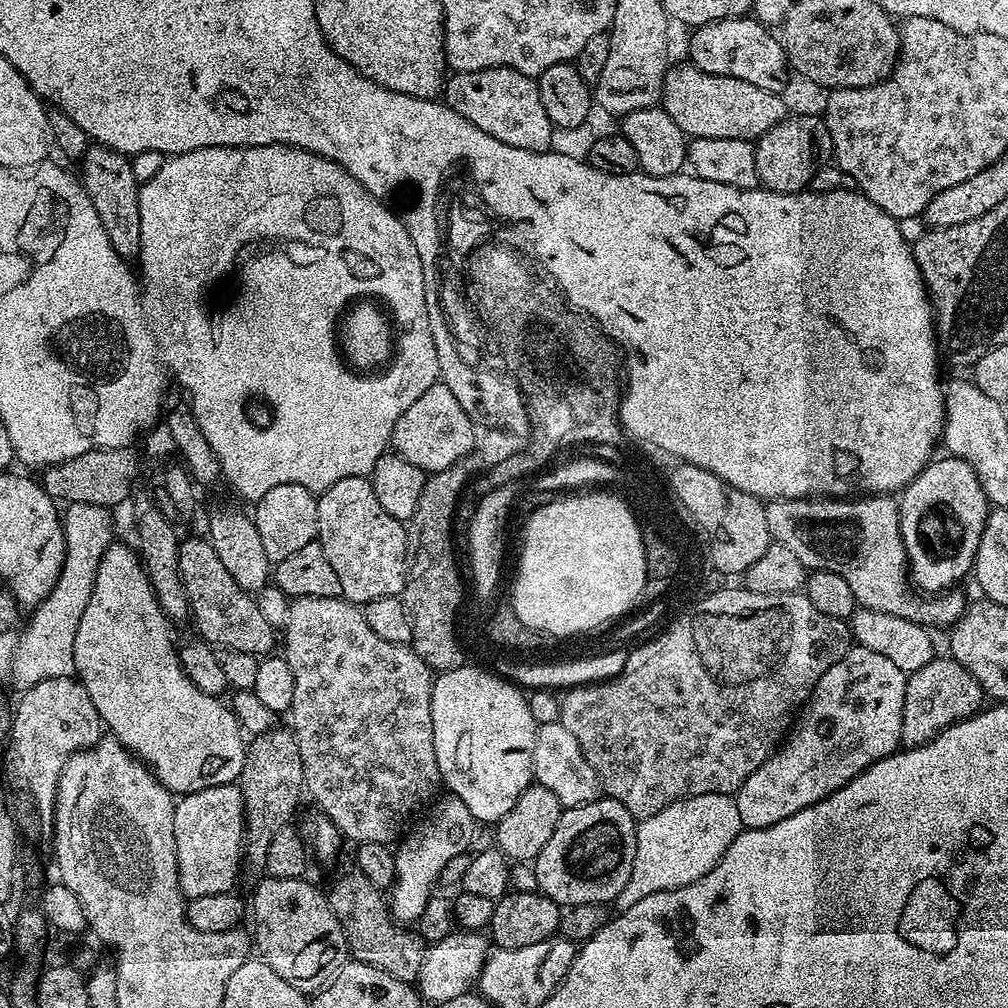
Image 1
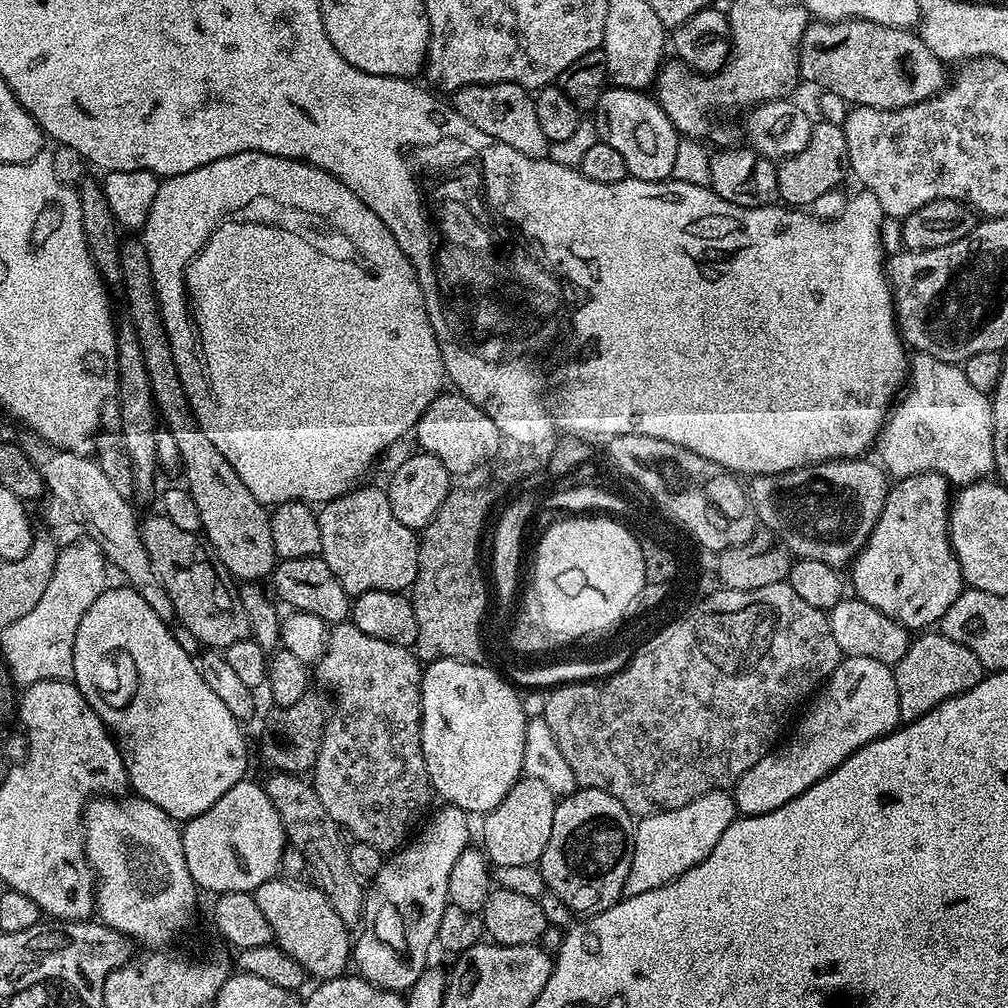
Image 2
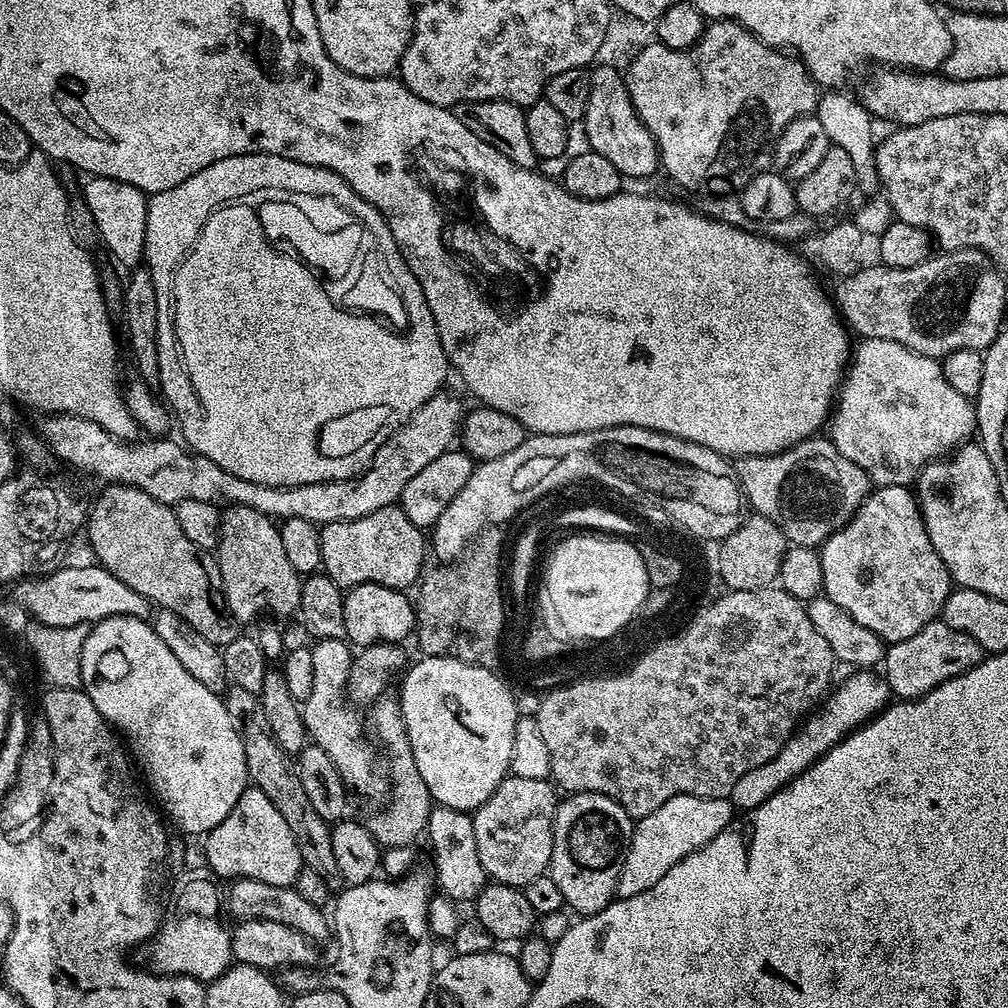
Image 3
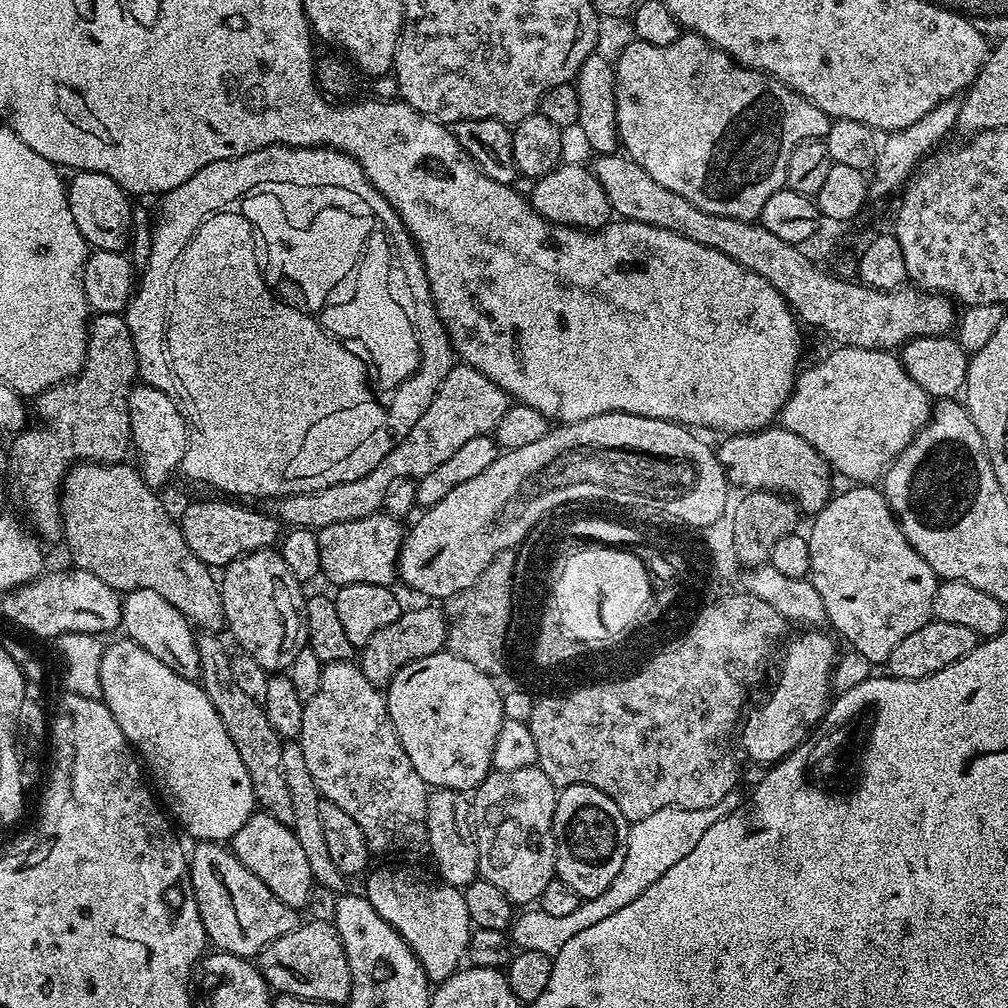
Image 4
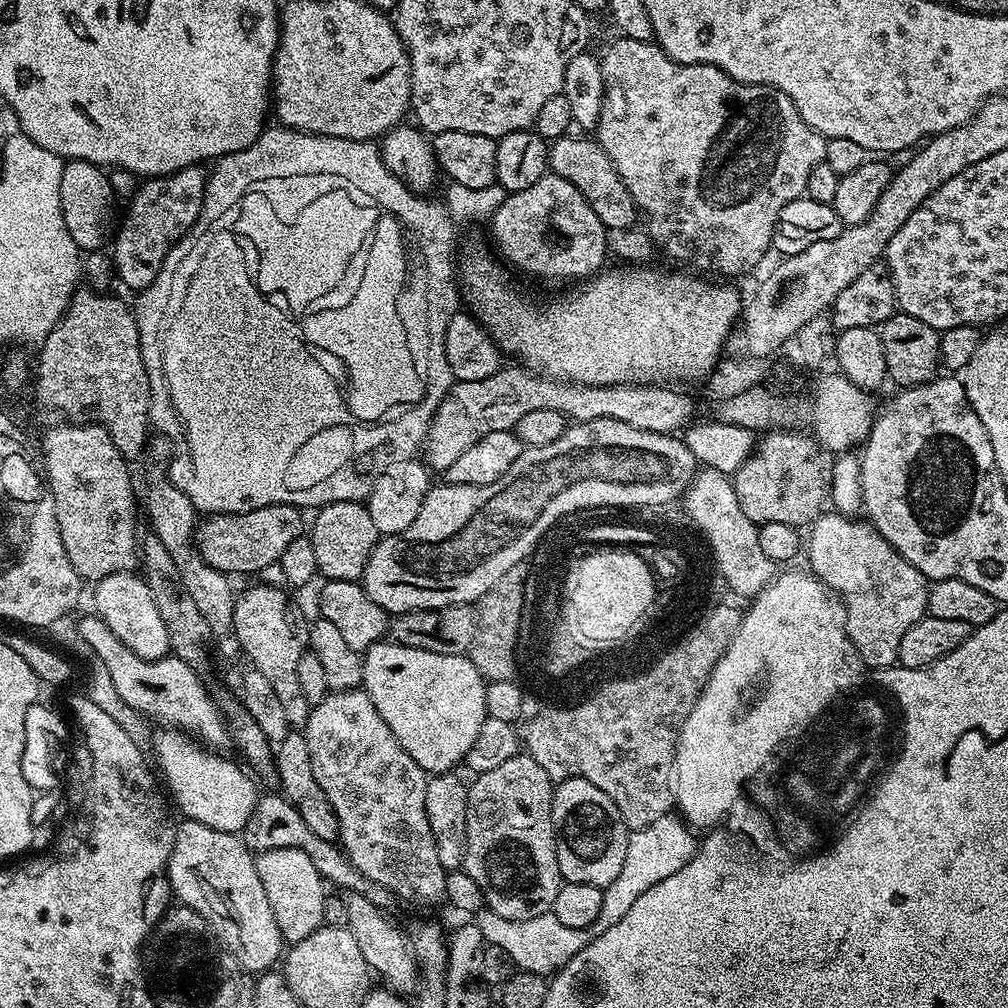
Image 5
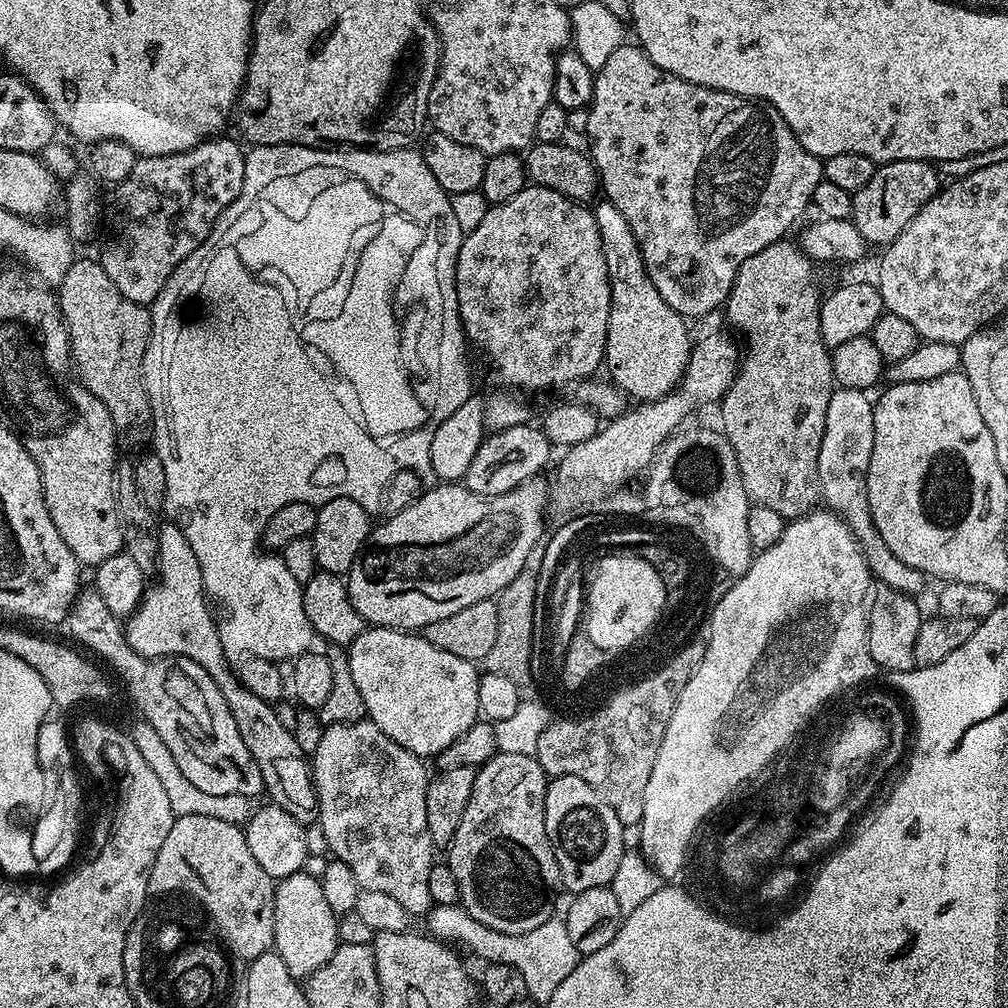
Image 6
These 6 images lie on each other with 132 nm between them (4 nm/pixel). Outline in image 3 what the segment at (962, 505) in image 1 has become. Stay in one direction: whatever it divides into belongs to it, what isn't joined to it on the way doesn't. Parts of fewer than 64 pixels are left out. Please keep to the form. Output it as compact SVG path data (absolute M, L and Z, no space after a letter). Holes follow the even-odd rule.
M903 484L880 486L869 492L860 509L850 518L850 522L838 529L835 534L829 536L819 549L819 553L820 561L822 562L822 574L824 575L823 595L831 598L842 610L846 610L850 614L850 618L854 618L854 622L859 622L860 625L866 626L866 630L874 630L874 634L881 636L888 644L897 644L902 642L902 638L911 638L913 634L918 634L918 630L922 630L927 626L930 621L937 619L943 613L948 593L954 587L952 575L946 570L942 558L938 558L938 550L934 550L934 546L930 542L930 534L926 534L926 526L920 516L920 509L913 489Z

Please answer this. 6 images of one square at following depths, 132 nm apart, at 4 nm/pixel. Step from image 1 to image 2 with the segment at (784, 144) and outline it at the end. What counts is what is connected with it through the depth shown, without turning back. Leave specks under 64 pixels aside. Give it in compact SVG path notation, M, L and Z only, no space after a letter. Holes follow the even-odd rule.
M826 119L812 125L810 142L798 154L779 161L776 169L776 191L779 199L788 206L812 204L820 200L831 188L836 188L849 175L846 134L839 124L832 124Z

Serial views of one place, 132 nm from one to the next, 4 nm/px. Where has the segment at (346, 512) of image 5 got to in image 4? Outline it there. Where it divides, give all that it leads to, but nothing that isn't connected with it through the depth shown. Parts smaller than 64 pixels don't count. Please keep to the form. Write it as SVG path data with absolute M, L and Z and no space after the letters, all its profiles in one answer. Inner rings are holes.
M381 510L373 516L350 522L338 522L318 532L318 554L323 579L335 586L346 584L391 585L398 576L400 548L404 544L406 528L397 517Z

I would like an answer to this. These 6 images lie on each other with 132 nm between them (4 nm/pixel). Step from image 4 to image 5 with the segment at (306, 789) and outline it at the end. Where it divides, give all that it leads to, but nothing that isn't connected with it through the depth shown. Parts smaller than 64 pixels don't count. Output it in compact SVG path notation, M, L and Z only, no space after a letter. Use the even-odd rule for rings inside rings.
M345 891L343 893L346 902L346 918L350 934L354 934L359 948L362 950L362 958L366 958L369 969L381 976L383 983L393 992L401 994L415 993L418 988L418 969L416 960L412 956L412 946L409 937L400 930L396 924L391 924L389 918L374 903L368 901L361 893Z

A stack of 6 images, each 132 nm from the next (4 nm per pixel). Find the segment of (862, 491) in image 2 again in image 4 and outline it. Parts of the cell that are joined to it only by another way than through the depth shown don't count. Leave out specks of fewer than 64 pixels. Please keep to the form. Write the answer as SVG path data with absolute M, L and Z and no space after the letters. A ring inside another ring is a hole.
M769 426L759 432L728 434L721 440L724 441L720 445L717 443L714 451L729 485L745 484L743 487L748 490L778 492L788 497L804 514L820 512L832 499L833 469L822 458L822 454L818 454L818 450L806 442L806 438L782 426Z

